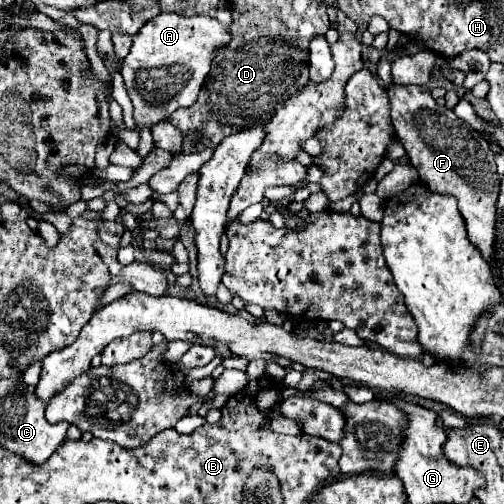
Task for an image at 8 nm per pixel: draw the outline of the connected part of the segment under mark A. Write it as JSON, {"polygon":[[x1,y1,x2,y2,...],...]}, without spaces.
{"polygon":[[162,13,154,21,146,23,146,27,132,37,134,45,120,71,134,103,136,125,152,127,154,123,168,119,176,109,190,107,196,101,206,75,210,73,216,51,226,47,230,37,228,27,210,15,184,17]]}

